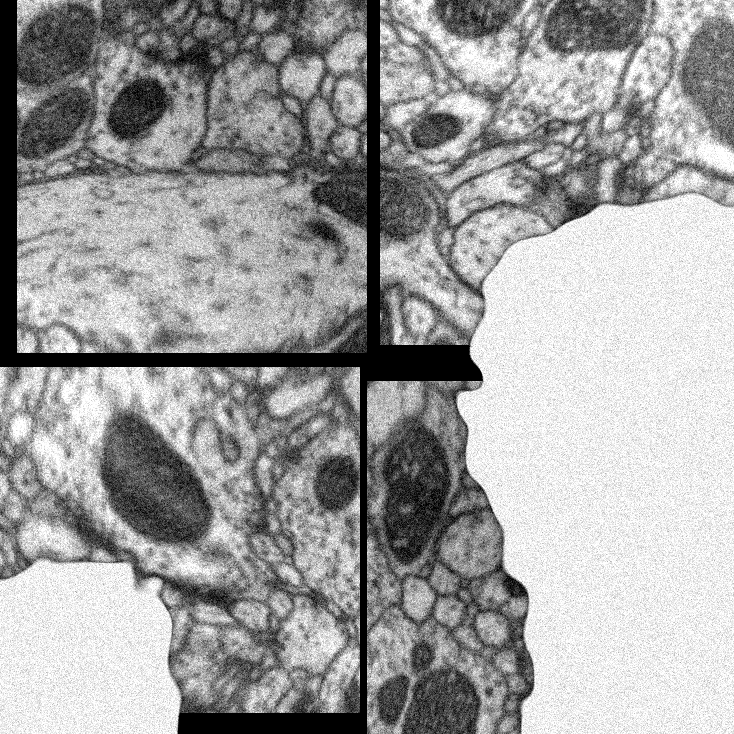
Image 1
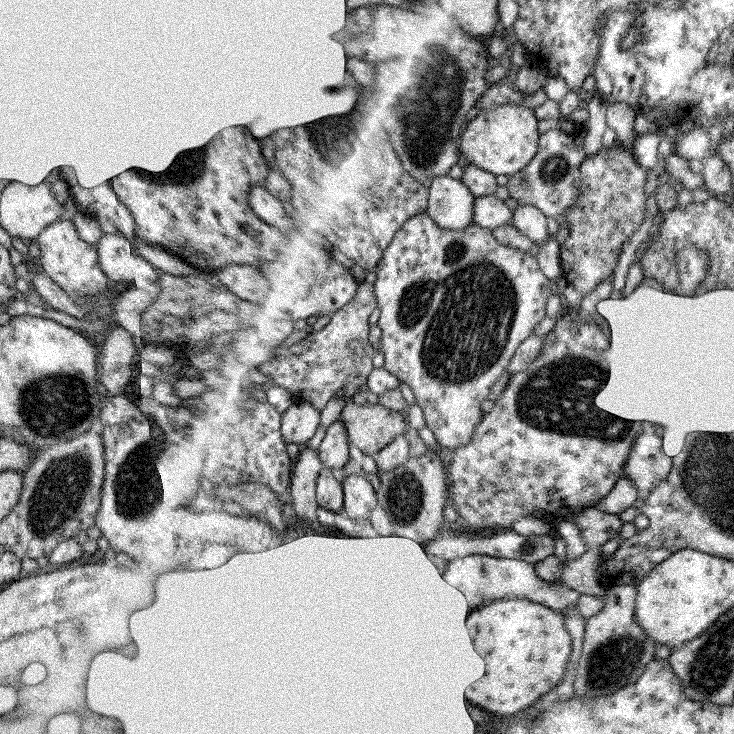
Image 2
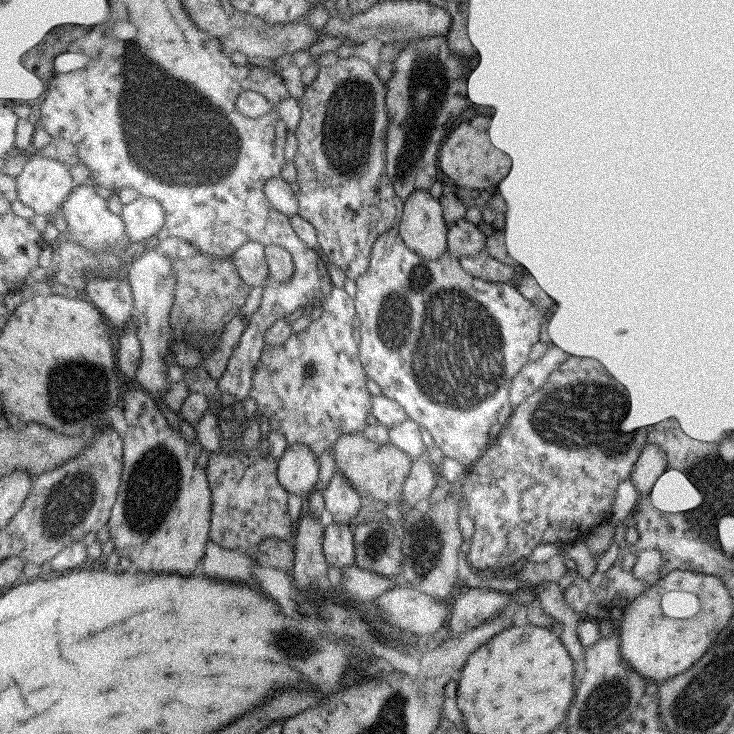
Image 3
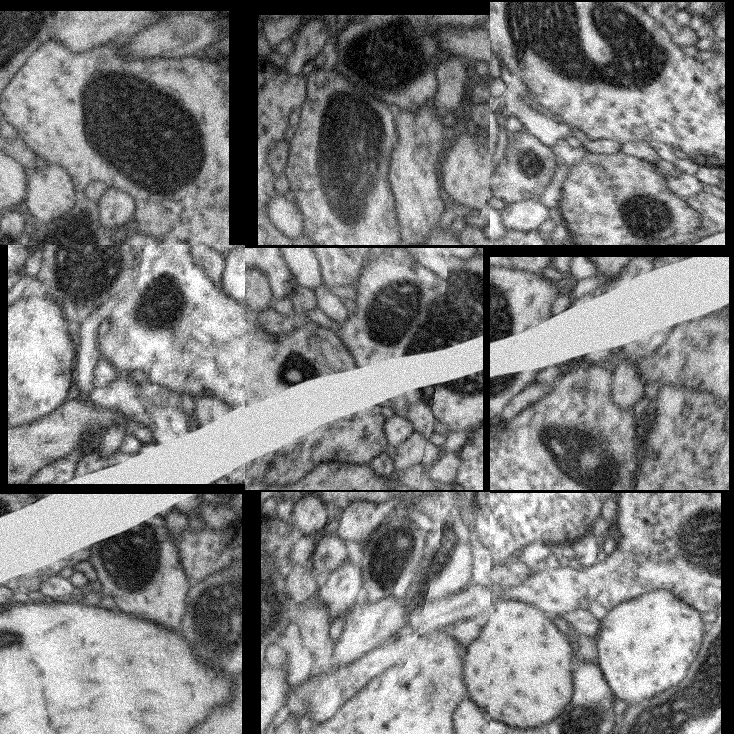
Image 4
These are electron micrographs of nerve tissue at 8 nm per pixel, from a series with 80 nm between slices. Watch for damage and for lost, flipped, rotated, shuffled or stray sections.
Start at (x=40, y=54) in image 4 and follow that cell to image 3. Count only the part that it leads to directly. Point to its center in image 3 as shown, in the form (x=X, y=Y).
(x=153, y=100)

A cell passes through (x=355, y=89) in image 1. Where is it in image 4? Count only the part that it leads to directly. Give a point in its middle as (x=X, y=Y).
(x=356, y=522)

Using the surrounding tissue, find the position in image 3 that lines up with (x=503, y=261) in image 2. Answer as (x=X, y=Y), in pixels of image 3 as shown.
(x=475, y=290)

